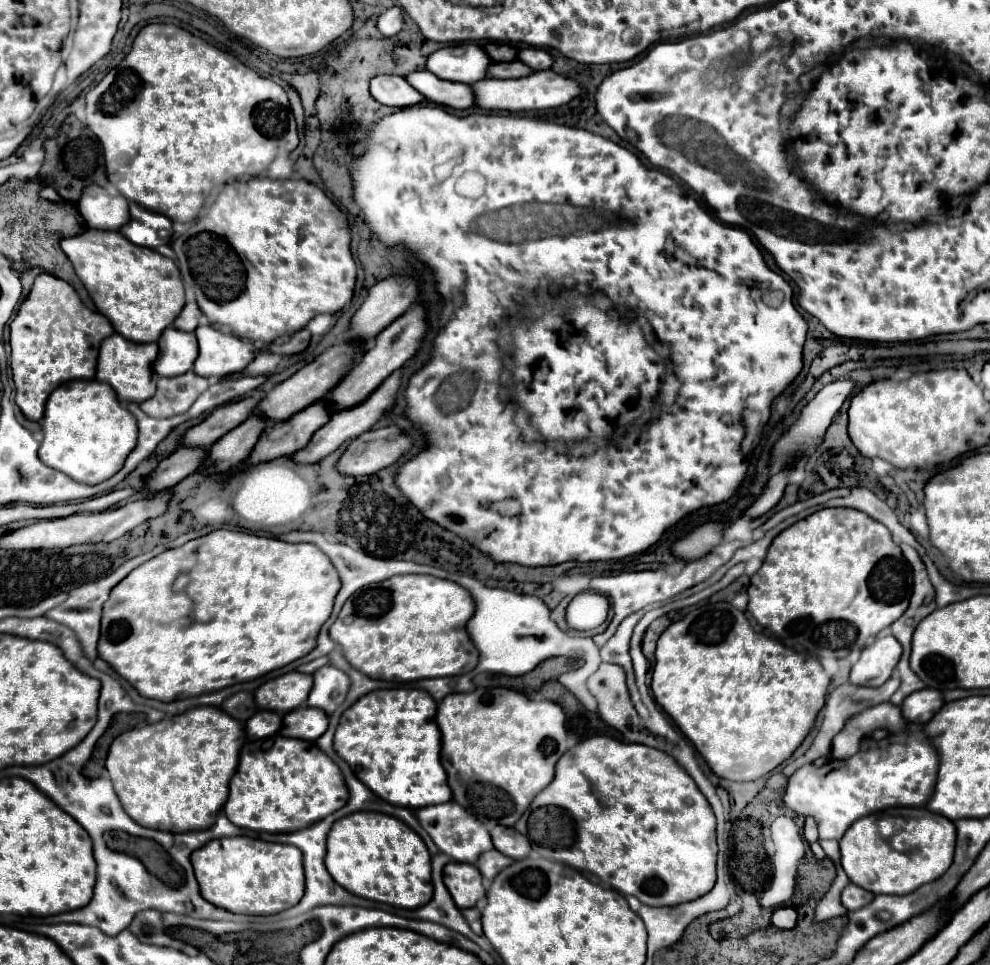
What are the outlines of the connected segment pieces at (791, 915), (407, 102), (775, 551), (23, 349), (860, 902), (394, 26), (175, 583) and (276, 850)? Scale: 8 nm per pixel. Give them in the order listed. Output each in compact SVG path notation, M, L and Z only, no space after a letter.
M791 905L779 907L771 917L771 925L779 927L779 929L793 929L795 921L797 921L797 913L795 913L795 909Z
M377 75L369 83L371 97L383 105L391 107L411 107L423 101L423 95L413 91L403 77L397 75Z
M821 509L773 539L761 569L751 577L747 611L769 633L783 637L779 639L781 643L817 659L843 659L853 649L863 649L867 639L875 637L905 613L911 587L911 567L883 523L857 509Z
M49 273L35 279L31 293L21 303L11 323L11 371L15 381L15 403L29 421L39 421L45 401L53 389L71 379L93 379L97 351L105 337L113 333L109 319L87 309L75 289Z
M853 883L847 885L845 891L841 893L841 903L843 903L849 911L855 911L857 907L867 905L871 899L873 899L873 893L865 891L865 889L861 889L861 887L853 885Z
M393 5L391 9L385 9L379 17L377 17L377 29L381 31L381 35L385 37L393 37L401 31L403 27L403 11L401 7Z
M219 529L177 549L163 551L133 569L105 601L97 651L101 659L149 699L173 701L183 695L219 691L311 653L339 589L339 573L313 543L293 545L273 537Z
M253 837L213 839L193 851L191 863L201 895L231 913L275 915L293 907L303 897L301 851L285 843L267 843Z

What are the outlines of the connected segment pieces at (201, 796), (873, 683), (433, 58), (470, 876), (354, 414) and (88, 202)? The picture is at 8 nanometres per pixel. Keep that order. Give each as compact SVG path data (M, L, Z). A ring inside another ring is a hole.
M195 707L181 715L165 717L159 723L121 733L109 747L109 777L123 809L139 825L169 833L205 829L215 823L217 813L227 801L229 781L235 773L243 743L245 729L241 723L237 723L237 719L225 715L221 707Z
M893 635L875 639L873 645L863 649L859 661L851 669L851 683L861 683L865 687L879 687L885 683L895 665L899 663L903 649Z
M461 43L453 47L443 47L427 57L427 71L437 75L439 79L457 81L457 83L475 83L487 77L487 67L493 63L485 51L481 51L475 43ZM453 75L467 75L467 77L453 77Z
M447 863L443 869L443 883L459 909L475 907L475 903L485 897L481 873L477 871L475 865Z
M401 371L391 373L391 375L369 395L369 399L365 399L365 403L361 403L361 405L357 405L357 407L353 407L353 409L349 409L349 411L343 411L343 413L333 413L331 419L329 419L329 423L325 423L321 429L317 429L317 431L313 433L311 441L307 443L307 447L295 451L293 455L289 455L289 459L291 459L293 463L299 463L299 465L317 463L317 461L321 461L323 457L327 457L329 453L333 453L341 443L345 443L345 441L349 441L349 439L355 439L355 437L359 437L361 433L369 431L369 429L381 419L381 415L385 413L385 409L393 405L395 393L397 393L397 389L399 389L399 377L401 377Z
M99 185L83 189L77 209L85 219L87 227L101 231L119 231L129 223L129 203L121 195L111 195Z

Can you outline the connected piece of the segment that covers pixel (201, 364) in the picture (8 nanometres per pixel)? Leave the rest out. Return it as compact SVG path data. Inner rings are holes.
M209 325L197 327L199 357L193 371L201 377L227 377L231 373L241 373L253 359L253 343L241 341L231 333L221 333Z

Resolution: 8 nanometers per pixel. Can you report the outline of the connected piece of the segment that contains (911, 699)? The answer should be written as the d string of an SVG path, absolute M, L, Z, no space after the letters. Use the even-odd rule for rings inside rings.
M921 689L913 695L909 695L905 701L903 701L903 717L909 719L909 721L915 721L915 723L929 723L933 719L933 715L943 707L945 699L943 699L943 693L937 691L937 689Z

